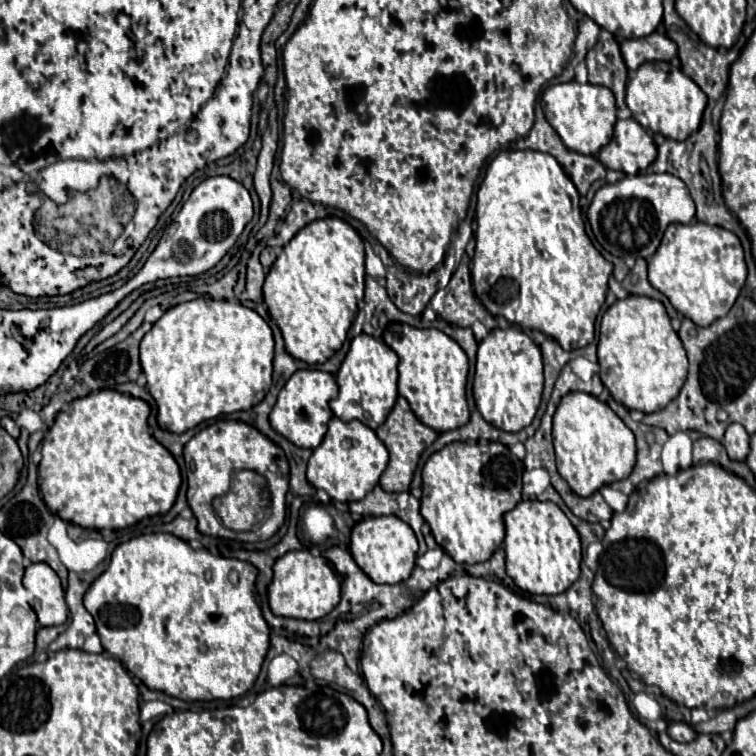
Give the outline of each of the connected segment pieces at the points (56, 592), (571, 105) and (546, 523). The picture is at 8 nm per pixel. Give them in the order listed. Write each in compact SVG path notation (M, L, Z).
M29 564L25 568L23 586L33 592L41 604L37 610L37 620L41 626L55 626L67 620L69 610L65 604L65 592L59 576L53 568L49 568L49 564Z
M575 80L555 84L543 92L541 106L547 122L555 128L555 132L561 136L563 144L569 150L595 156L613 138L613 128L617 122L617 106L613 92L609 92L609 88L605 86L595 86L589 82L579 84Z
M523 500L505 514L507 574L529 594L561 594L579 578L581 538L569 518L553 502Z

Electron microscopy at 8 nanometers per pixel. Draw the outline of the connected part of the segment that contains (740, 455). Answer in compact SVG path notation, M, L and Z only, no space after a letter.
M729 424L721 444L727 448L731 460L745 460L749 454L749 434L741 424Z

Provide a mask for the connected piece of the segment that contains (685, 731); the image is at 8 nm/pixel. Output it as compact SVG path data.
M673 722L673 724L669 724L669 736L677 742L689 742L689 740L697 738L697 732L685 722Z

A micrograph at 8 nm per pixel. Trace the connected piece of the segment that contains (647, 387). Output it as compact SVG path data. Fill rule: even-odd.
M627 296L625 300L617 300L603 314L597 356L599 356L599 366L601 366L601 372L599 372L601 382L607 386L611 396L623 406L627 406L629 410L641 410L645 414L665 408L679 394L687 378L685 348L677 332L671 328L671 320L665 312L665 306L659 300L653 300L647 296Z

